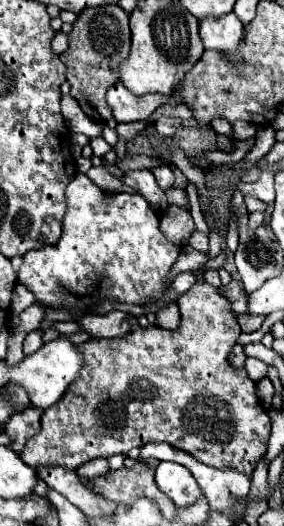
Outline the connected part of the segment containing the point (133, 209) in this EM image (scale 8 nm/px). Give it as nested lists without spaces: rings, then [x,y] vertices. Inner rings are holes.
[[[76,173],[66,187],[68,211],[62,225],[62,235],[54,245],[28,251],[24,263],[18,269],[18,283],[34,293],[36,305],[54,307],[66,313],[82,315],[104,301],[118,301],[128,305],[154,303],[170,287],[170,269],[180,255],[180,247],[164,237],[158,227],[158,211],[148,201],[134,193],[106,193],[92,183],[84,173]]]

